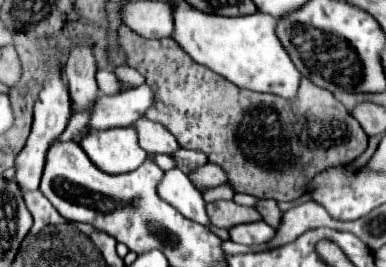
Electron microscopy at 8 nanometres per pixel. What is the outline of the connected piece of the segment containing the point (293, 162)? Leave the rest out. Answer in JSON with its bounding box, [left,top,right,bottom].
[119,25,369,201]

